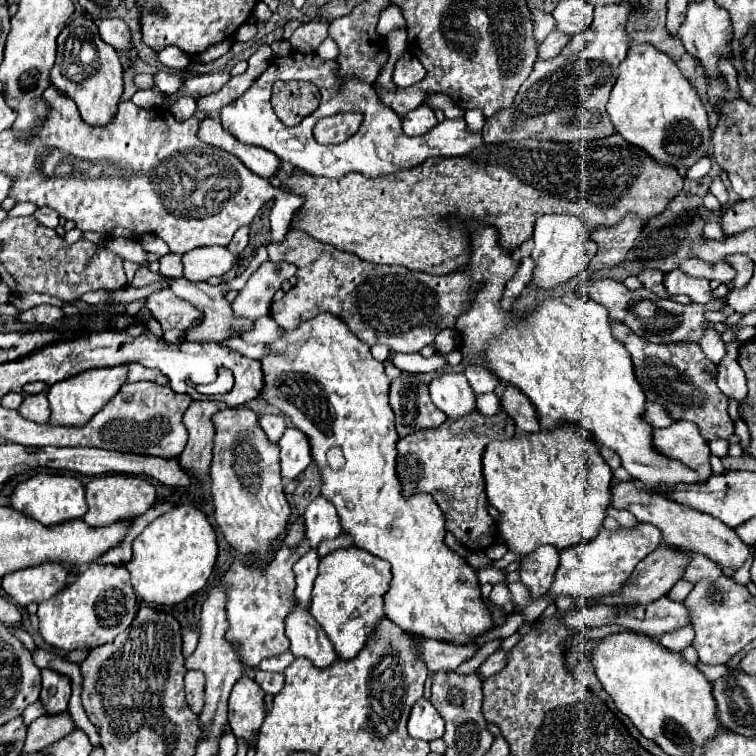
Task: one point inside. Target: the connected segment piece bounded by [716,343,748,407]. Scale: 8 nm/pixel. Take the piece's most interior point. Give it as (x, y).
(730, 378)

